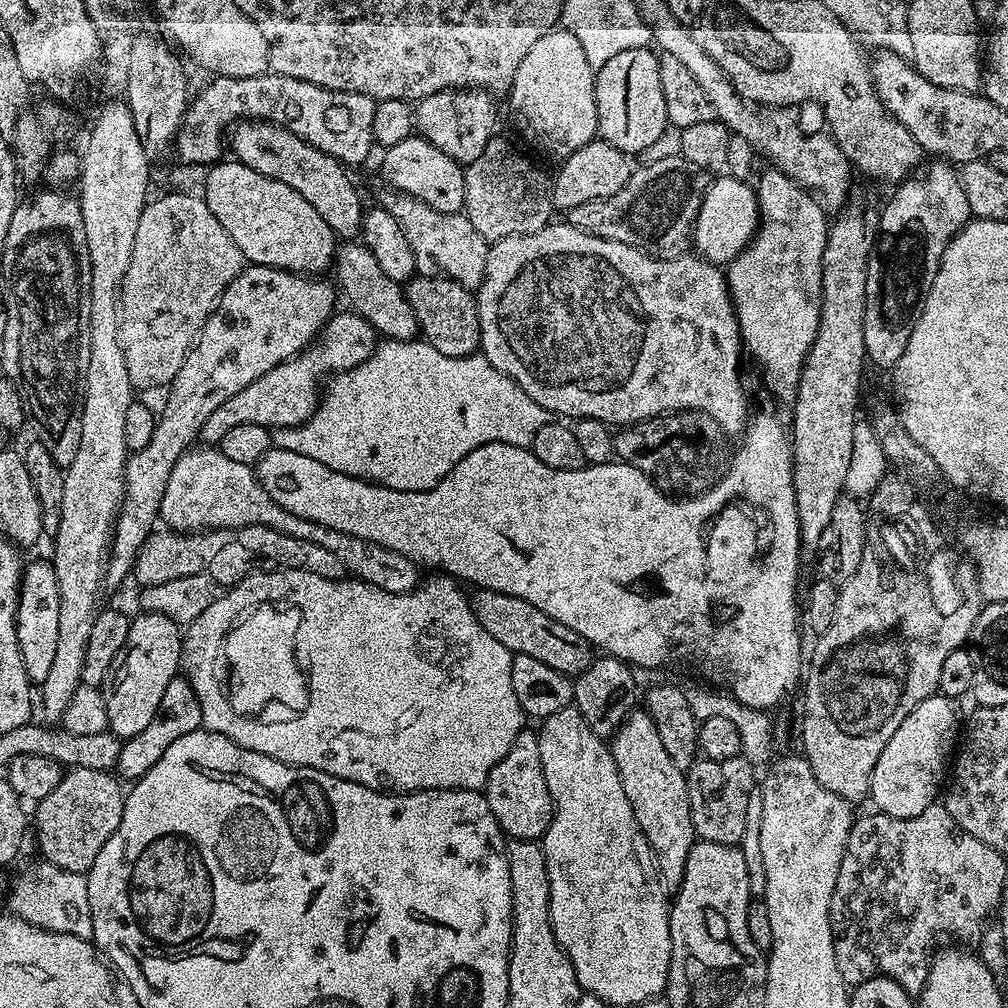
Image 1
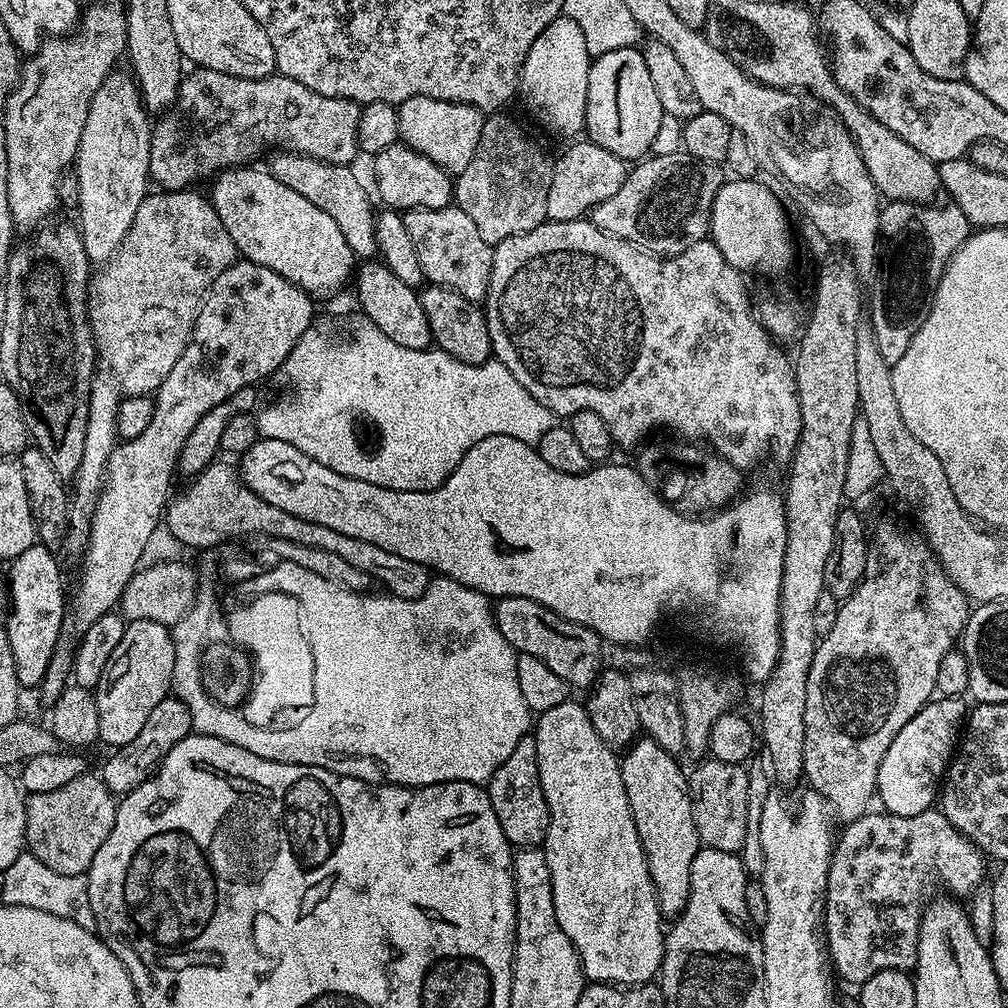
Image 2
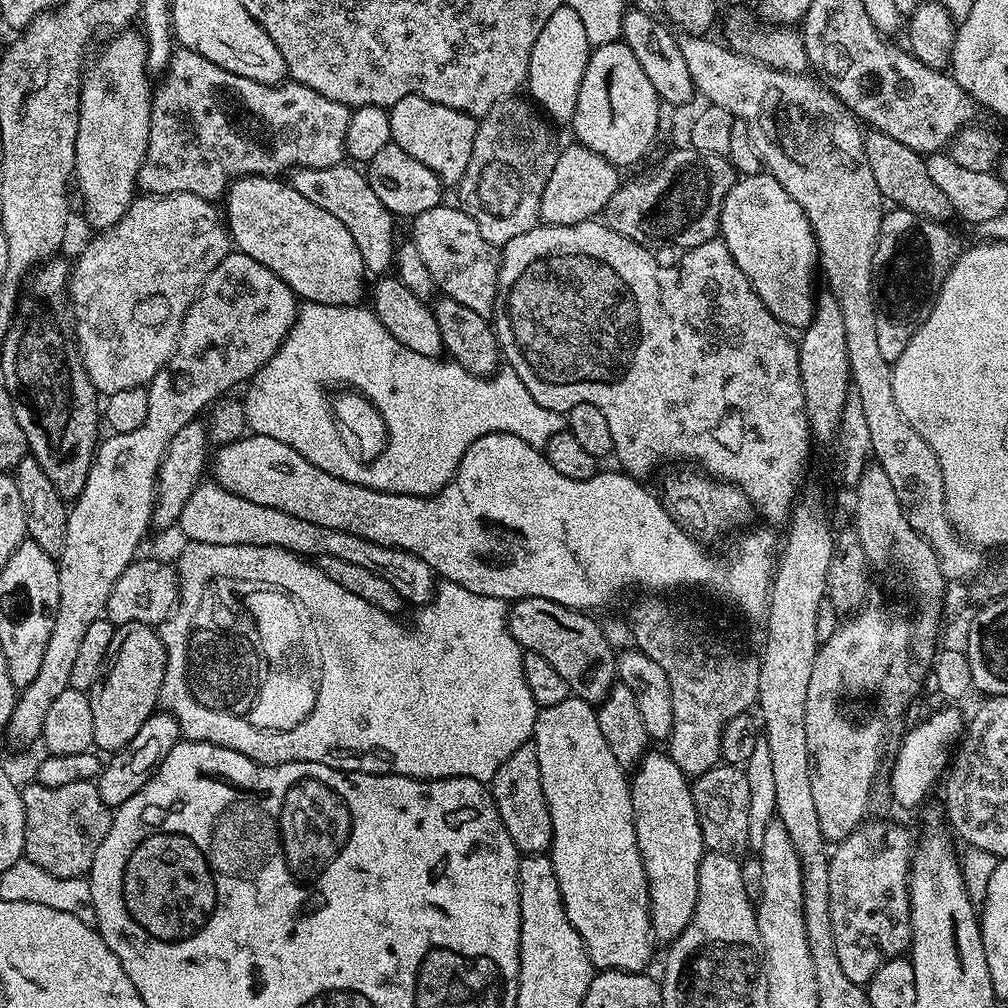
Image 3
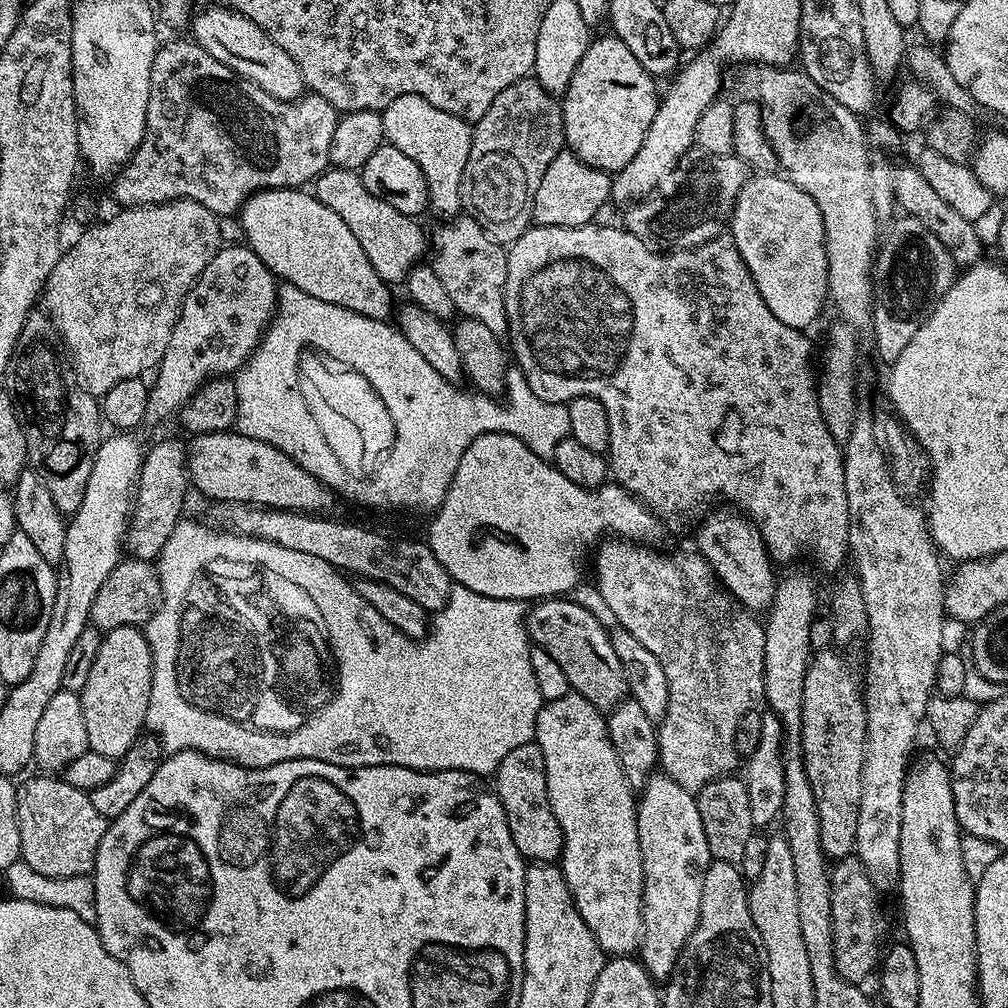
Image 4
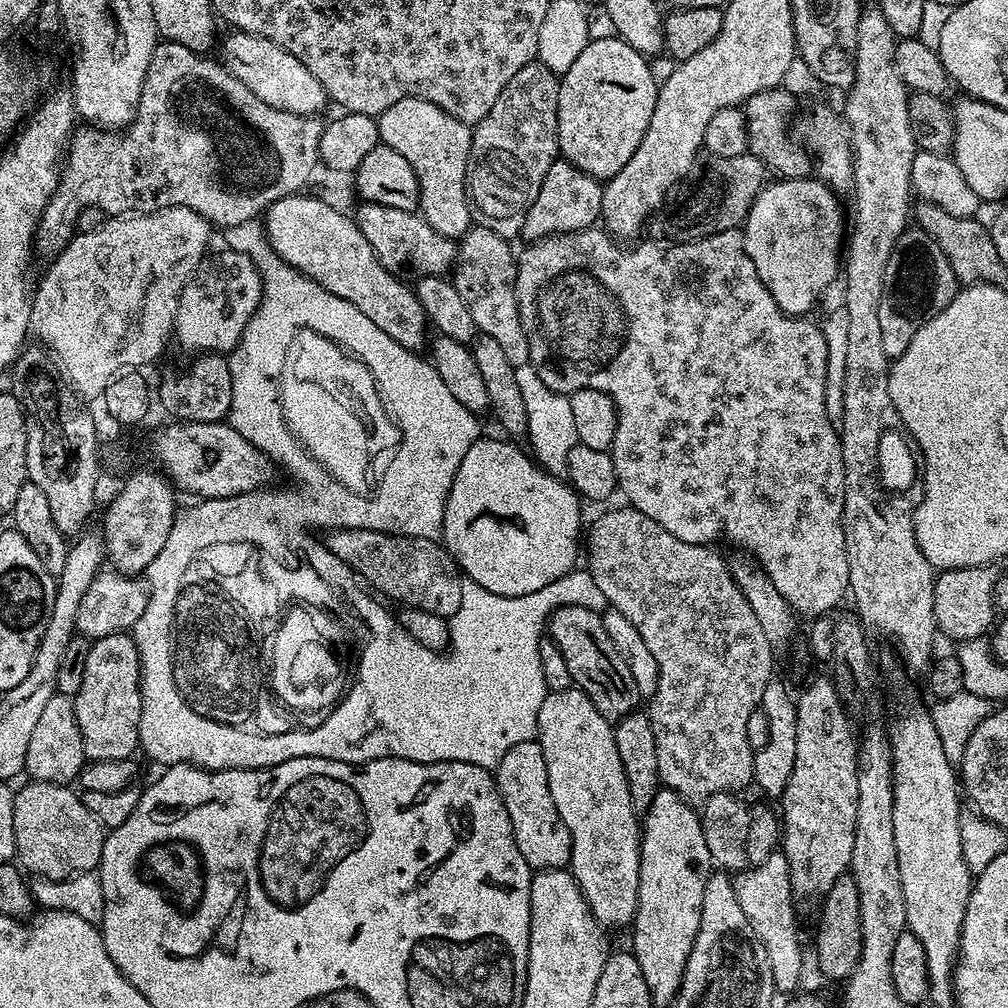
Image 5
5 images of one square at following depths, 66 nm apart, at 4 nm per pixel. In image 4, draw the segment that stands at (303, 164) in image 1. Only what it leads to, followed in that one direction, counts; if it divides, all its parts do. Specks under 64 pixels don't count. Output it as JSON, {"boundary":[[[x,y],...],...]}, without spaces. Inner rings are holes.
{"boundary":[[[329,167],[328,171],[316,177],[314,194],[318,202],[330,206],[330,210],[346,222],[347,228],[362,245],[366,258],[370,258],[370,266],[374,266],[378,278],[385,280],[389,286],[403,285],[408,271],[425,259],[430,248],[430,236],[420,229],[421,221],[402,214],[402,210],[394,210],[394,206],[390,206],[390,202],[382,202],[382,198],[374,198],[374,194],[370,194],[360,181],[359,171]]]}

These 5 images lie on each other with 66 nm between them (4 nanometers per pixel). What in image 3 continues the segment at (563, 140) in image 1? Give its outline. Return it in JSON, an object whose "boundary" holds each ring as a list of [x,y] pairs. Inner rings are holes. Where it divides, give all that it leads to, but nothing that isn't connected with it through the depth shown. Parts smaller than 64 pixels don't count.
{"boundary":[[[567,6],[554,10],[554,14],[550,14],[550,18],[547,19],[546,26],[542,26],[542,34],[538,34],[534,50],[530,50],[530,66],[526,81],[527,91],[532,91],[531,99],[553,121],[571,121],[574,106],[578,102],[578,86],[588,65],[589,55],[590,45],[586,38],[586,30],[578,14],[574,14],[574,10]]]}

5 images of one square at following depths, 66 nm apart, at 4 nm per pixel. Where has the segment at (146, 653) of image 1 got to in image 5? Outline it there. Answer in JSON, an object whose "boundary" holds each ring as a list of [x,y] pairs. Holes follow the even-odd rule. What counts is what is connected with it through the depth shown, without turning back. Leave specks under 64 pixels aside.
{"boundary":[[[127,631],[115,632],[90,643],[82,686],[74,697],[78,730],[82,730],[84,755],[93,760],[127,760],[140,746],[142,694],[140,659],[136,643]]]}

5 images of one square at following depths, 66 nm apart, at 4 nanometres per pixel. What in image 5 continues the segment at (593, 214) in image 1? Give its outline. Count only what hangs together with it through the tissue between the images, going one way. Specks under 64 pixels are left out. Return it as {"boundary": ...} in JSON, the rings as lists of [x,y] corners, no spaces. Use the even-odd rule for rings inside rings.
{"boundary":[[[751,154],[734,158],[701,155],[692,164],[692,169],[669,190],[660,207],[648,217],[647,235],[653,240],[681,244],[722,230],[740,228],[748,217],[754,198],[769,180],[769,168]]]}

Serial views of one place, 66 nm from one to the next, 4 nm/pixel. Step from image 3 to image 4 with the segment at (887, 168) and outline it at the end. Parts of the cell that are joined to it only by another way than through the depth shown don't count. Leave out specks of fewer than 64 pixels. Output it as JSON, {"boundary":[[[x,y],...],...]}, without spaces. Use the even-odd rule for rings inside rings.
{"boundary":[[[904,164],[897,170],[896,180],[894,179],[894,200],[903,215],[918,218],[918,222],[922,222],[922,226],[926,226],[926,230],[930,230],[930,234],[934,234],[934,238],[938,238],[938,242],[942,242],[942,246],[950,250],[950,258],[957,269],[967,270],[972,265],[981,263],[983,256],[980,255],[986,252],[986,245],[978,238],[975,223],[962,218],[962,214],[958,214],[958,210],[950,206],[950,202],[944,201],[930,186],[930,182],[922,178],[919,167],[912,165],[911,168],[910,165]]]}

